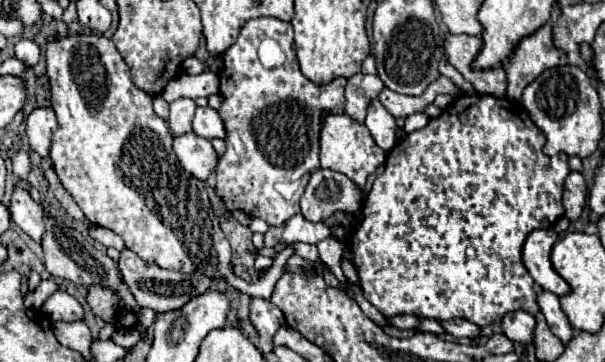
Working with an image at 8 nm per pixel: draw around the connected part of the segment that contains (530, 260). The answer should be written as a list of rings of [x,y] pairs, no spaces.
[[[537,229],[529,233],[523,245],[523,263],[541,289],[561,297],[571,291],[567,281],[551,265],[551,247],[555,245],[555,241],[557,233],[553,229]]]

